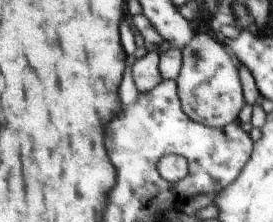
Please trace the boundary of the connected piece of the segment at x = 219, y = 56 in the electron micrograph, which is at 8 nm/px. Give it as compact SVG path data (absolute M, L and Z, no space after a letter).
M196 32L192 42L182 49L182 70L175 81L179 85L185 113L193 121L220 128L237 117L239 109L243 107L243 95L237 79L235 59L221 42L211 36L209 33Z

